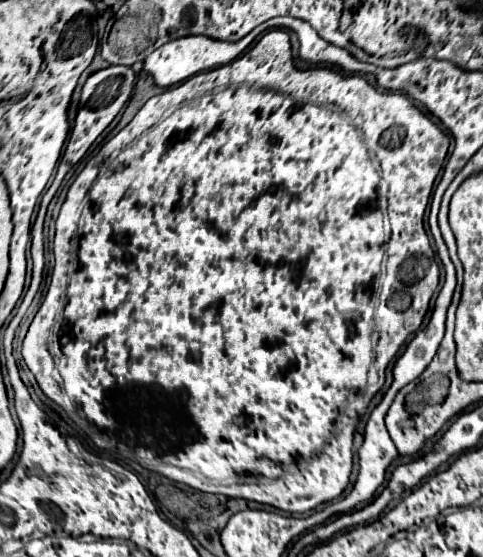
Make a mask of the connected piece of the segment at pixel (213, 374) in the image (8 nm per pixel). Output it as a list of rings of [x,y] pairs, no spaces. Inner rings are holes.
[[[279,28],[267,32],[241,58],[233,60],[231,64],[215,68],[211,72],[201,72],[201,74],[189,78],[189,82],[183,82],[177,88],[169,88],[167,92],[151,98],[139,110],[139,114],[116,135],[117,138],[114,136],[107,141],[102,146],[101,151],[87,162],[84,169],[70,186],[65,204],[63,204],[63,208],[59,212],[59,218],[57,218],[57,234],[55,234],[55,248],[53,248],[53,252],[55,252],[55,268],[53,268],[51,286],[49,286],[49,292],[47,292],[39,312],[35,314],[35,318],[33,318],[31,326],[29,326],[29,332],[27,332],[25,340],[23,340],[23,360],[25,360],[27,368],[33,372],[33,376],[37,380],[39,388],[43,390],[43,394],[49,400],[53,400],[55,404],[59,404],[66,411],[67,416],[81,428],[86,436],[92,438],[95,446],[97,446],[97,440],[101,440],[99,448],[105,448],[109,452],[119,452],[124,458],[138,462],[141,466],[146,467],[147,470],[169,478],[171,482],[187,484],[187,486],[197,488],[201,492],[223,494],[223,496],[229,496],[229,498],[255,500],[255,502],[269,504],[269,506],[275,506],[275,508],[285,510],[285,512],[309,512],[309,510],[317,508],[319,504],[335,500],[345,490],[345,486],[349,484],[349,474],[351,474],[351,468],[353,468],[351,446],[353,446],[355,426],[357,426],[359,418],[365,414],[365,410],[369,406],[369,400],[381,390],[381,386],[385,382],[387,364],[395,358],[395,354],[399,352],[401,344],[419,330],[419,326],[423,322],[423,316],[425,316],[425,312],[429,308],[429,300],[431,300],[433,292],[437,290],[439,266],[433,260],[435,254],[431,250],[427,232],[423,228],[423,214],[425,214],[425,208],[429,204],[433,182],[435,182],[435,178],[437,178],[437,174],[439,174],[439,170],[443,166],[445,156],[447,156],[449,138],[447,138],[447,134],[443,134],[431,122],[425,113],[421,112],[410,100],[397,92],[373,88],[365,78],[361,78],[361,76],[345,76],[342,72],[329,66],[297,70],[293,64],[289,34]],[[381,306],[383,306],[383,314],[379,314],[381,322],[377,326],[377,318],[375,316],[377,316]],[[377,328],[379,328],[379,334],[377,333],[377,341],[373,345],[371,336],[373,336],[373,332],[376,332]],[[359,392],[361,392],[361,416],[359,416],[359,412],[355,412],[351,408],[353,402],[359,400]]]

